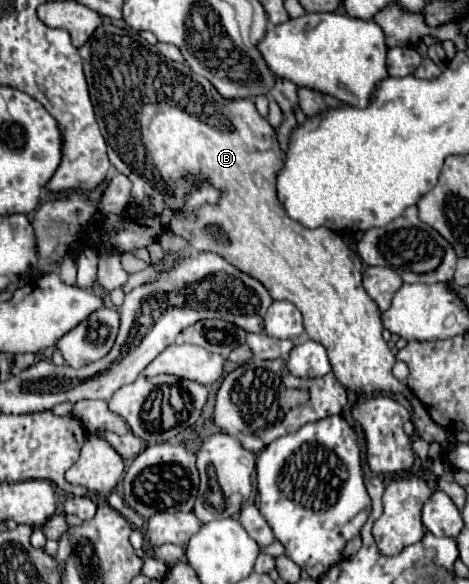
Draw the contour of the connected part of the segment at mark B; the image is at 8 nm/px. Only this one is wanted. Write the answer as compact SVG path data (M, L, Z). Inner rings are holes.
M104 21L80 47L88 91L100 131L108 145L110 163L134 185L130 205L148 217L158 217L164 209L178 211L184 207L184 199L192 189L188 177L194 181L208 181L220 191L218 203L202 205L194 215L172 217L168 229L186 239L196 251L218 253L242 273L258 279L268 289L272 299L294 303L304 315L304 329L308 337L324 345L328 351L332 371L340 385L356 391L358 395L372 395L376 391L402 395L416 413L418 435L428 443L446 441L448 431L436 425L410 389L392 375L392 365L396 359L382 339L382 313L362 287L362 261L358 253L330 229L308 229L298 221L292 221L278 203L276 173L282 165L282 151L270 123L260 117L252 99L226 99L206 77L196 75L188 65L174 63L156 53L156 47L148 45L136 31L112 25L110 21ZM144 199L150 199L150 209L142 207Z

